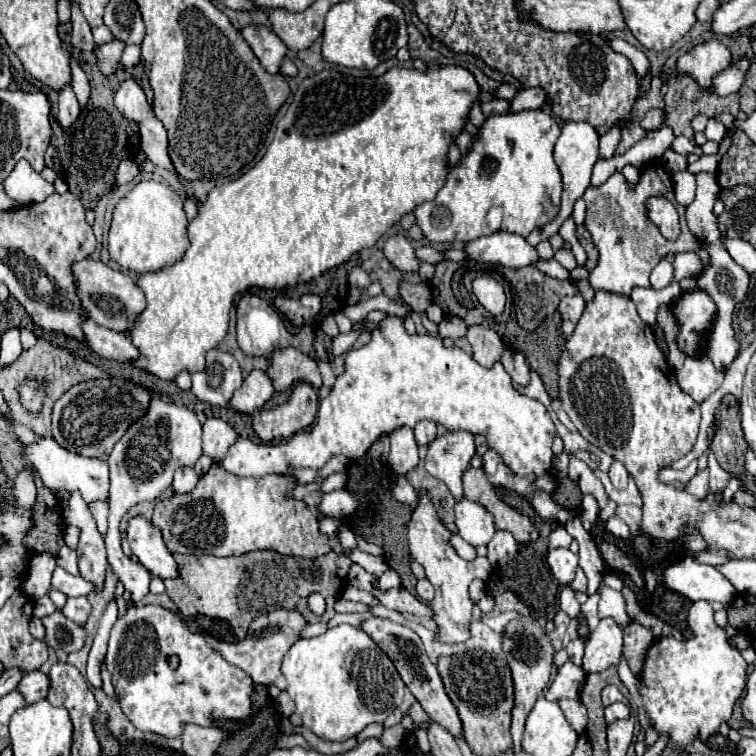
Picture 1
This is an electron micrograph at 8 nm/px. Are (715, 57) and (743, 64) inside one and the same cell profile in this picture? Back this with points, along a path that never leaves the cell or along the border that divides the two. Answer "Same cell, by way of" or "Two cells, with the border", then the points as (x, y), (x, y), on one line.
Two cells, with the border (711, 92), (711, 85), (713, 84), (714, 76), (720, 75), (723, 71), (725, 71), (726, 68), (729, 68), (730, 64), (734, 63), (734, 60)

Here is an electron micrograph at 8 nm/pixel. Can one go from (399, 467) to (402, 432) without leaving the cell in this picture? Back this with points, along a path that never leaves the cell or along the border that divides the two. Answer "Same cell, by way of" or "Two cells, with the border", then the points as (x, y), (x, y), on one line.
Same cell, by way of (402, 450)

